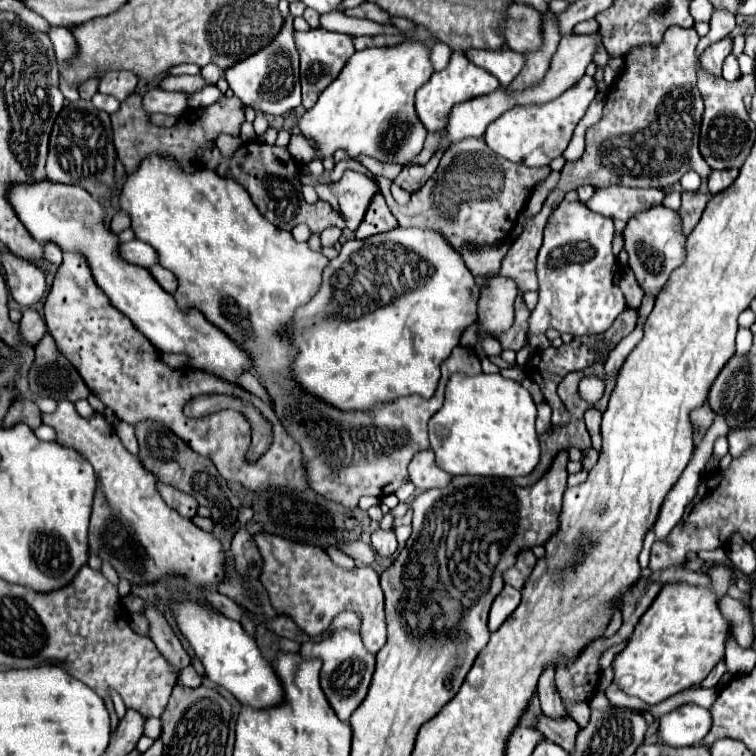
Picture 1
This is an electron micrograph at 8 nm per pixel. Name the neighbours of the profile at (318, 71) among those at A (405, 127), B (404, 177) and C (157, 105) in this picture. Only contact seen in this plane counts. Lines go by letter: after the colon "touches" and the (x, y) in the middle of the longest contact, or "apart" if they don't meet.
A: touches (331, 82)
B: apart
C: apart

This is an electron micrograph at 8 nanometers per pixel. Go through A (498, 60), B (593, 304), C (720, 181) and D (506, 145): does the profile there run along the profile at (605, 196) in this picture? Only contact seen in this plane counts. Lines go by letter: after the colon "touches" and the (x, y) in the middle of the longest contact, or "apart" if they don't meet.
A: apart
B: touches (597, 212)
C: apart
D: apart

